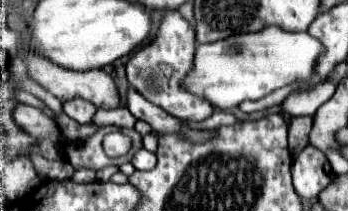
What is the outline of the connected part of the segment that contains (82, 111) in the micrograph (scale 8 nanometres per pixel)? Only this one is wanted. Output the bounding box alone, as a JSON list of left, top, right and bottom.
[63,99,97,125]

